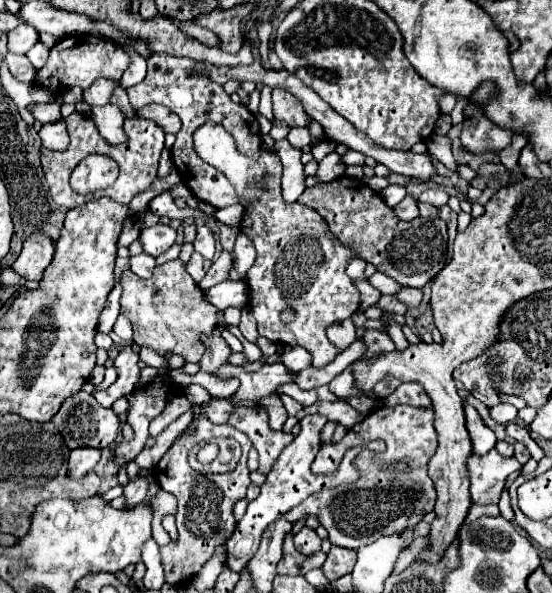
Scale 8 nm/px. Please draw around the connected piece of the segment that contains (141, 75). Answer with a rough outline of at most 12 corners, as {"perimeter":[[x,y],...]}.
{"perimeter":[[133,48],[123,49],[131,66],[120,84],[128,89],[140,83],[147,73],[147,62]]}

